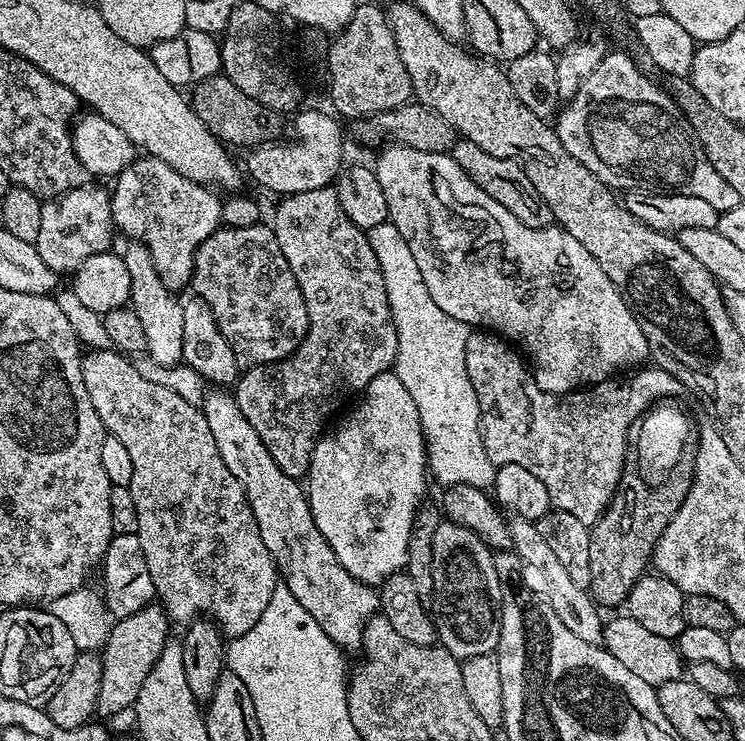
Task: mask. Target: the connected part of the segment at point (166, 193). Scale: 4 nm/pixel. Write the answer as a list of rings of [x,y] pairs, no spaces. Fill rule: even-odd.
[[[147,154],[141,155],[139,158],[133,160],[130,166],[126,166],[126,170],[122,170],[119,176],[115,177],[114,184],[116,189],[111,189],[110,195],[112,197],[112,223],[117,229],[120,228],[126,235],[132,236],[133,241],[142,243],[146,246],[146,250],[150,250],[150,258],[154,258],[154,266],[158,270],[158,278],[162,278],[162,282],[170,291],[177,294],[183,293],[183,288],[187,289],[192,283],[192,271],[194,270],[194,258],[196,257],[196,248],[202,246],[202,242],[206,242],[206,238],[210,238],[210,234],[214,234],[216,229],[221,227],[220,223],[220,206],[222,203],[219,196],[209,185],[199,184],[198,182],[186,178],[186,174],[178,174],[178,170],[174,170],[174,166],[166,166],[166,162],[162,162],[162,158],[154,158]]]

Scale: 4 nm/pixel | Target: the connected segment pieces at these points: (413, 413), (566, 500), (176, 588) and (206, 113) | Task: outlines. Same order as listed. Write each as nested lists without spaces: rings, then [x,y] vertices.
[[[395,371],[378,374],[362,396],[365,400],[332,433],[316,441],[306,495],[314,522],[340,565],[356,580],[379,586],[408,563],[410,530],[430,473],[418,406]]]
[[[487,330],[469,331],[466,338],[466,374],[470,374],[474,394],[478,394],[480,433],[490,462],[497,466],[526,466],[530,474],[535,474],[546,485],[546,494],[550,494],[555,511],[574,514],[578,522],[589,526],[595,524],[616,493],[620,473],[624,471],[629,432],[645,412],[661,402],[671,401],[668,400],[671,396],[682,392],[678,378],[658,366],[648,367],[629,371],[619,378],[602,380],[583,390],[568,392],[565,396],[555,396],[540,389],[529,365],[509,341]]]
[[[111,347],[89,351],[83,357],[82,378],[86,382],[86,394],[90,394],[90,402],[94,402],[94,410],[98,410],[98,418],[102,418],[105,433],[118,438],[118,442],[125,444],[126,451],[134,461],[134,478],[130,489],[138,518],[135,534],[142,542],[142,554],[146,554],[146,567],[150,569],[150,578],[154,582],[156,600],[160,607],[168,615],[169,621],[176,623],[177,620],[180,626],[187,626],[194,620],[207,618],[220,629],[225,637],[231,638],[246,634],[246,630],[252,629],[254,622],[258,622],[258,618],[262,618],[262,610],[266,610],[266,606],[270,602],[270,594],[274,594],[274,590],[278,586],[278,573],[270,558],[270,550],[266,550],[266,545],[262,543],[262,534],[258,534],[258,522],[254,522],[250,502],[246,498],[238,478],[234,478],[234,474],[230,474],[230,470],[226,470],[226,462],[222,462],[222,454],[218,454],[218,446],[214,446],[214,434],[210,434],[210,426],[206,426],[203,411],[197,405],[186,402],[186,398],[182,398],[181,393],[142,378],[135,369],[133,361],[127,355],[121,354]]]
[[[217,74],[195,85],[190,92],[190,103],[210,134],[217,136],[221,144],[233,149],[251,150],[257,144],[266,144],[285,135],[285,117],[273,108],[262,106],[262,102],[254,102],[250,94],[242,94],[242,90],[238,90],[238,86],[234,86],[226,75]]]

